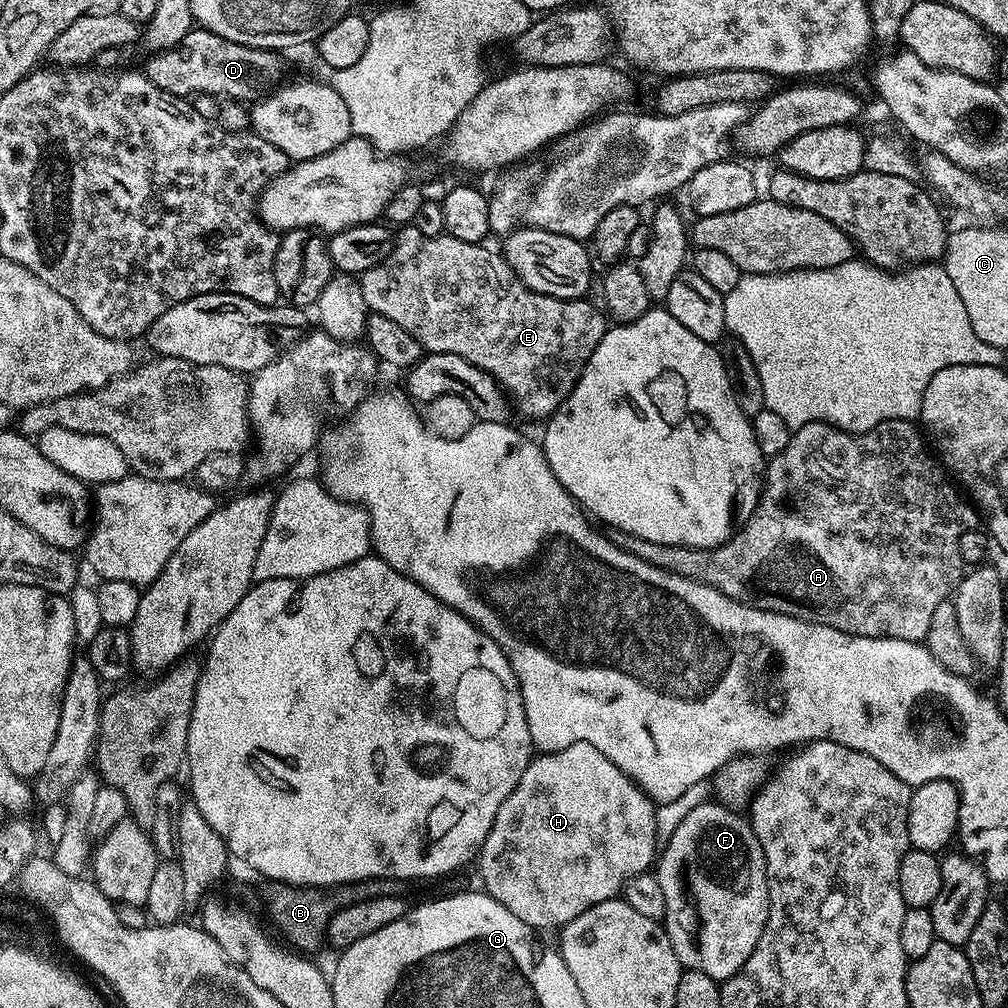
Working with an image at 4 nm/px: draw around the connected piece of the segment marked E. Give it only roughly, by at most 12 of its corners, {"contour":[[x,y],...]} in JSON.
{"contour":[[399,229],[369,313],[489,372],[543,421],[606,316],[499,251]]}

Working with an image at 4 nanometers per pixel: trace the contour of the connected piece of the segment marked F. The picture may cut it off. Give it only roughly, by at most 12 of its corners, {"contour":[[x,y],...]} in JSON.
{"contour":[[694,806],[654,864],[685,969],[730,979],[768,921],[751,823]]}

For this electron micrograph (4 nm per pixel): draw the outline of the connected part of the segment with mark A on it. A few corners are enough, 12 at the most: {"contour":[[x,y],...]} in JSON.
{"contour":[[913,421],[810,422],[714,548],[752,608],[922,642],[977,527]]}

